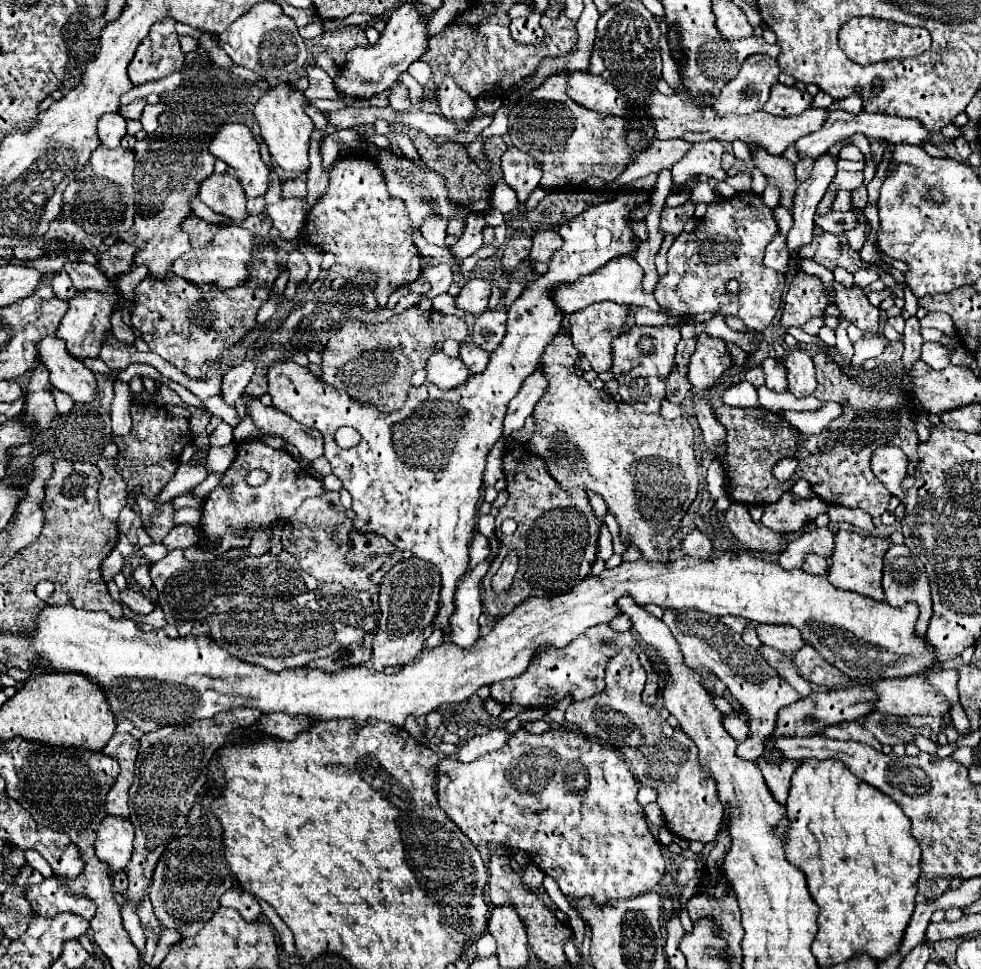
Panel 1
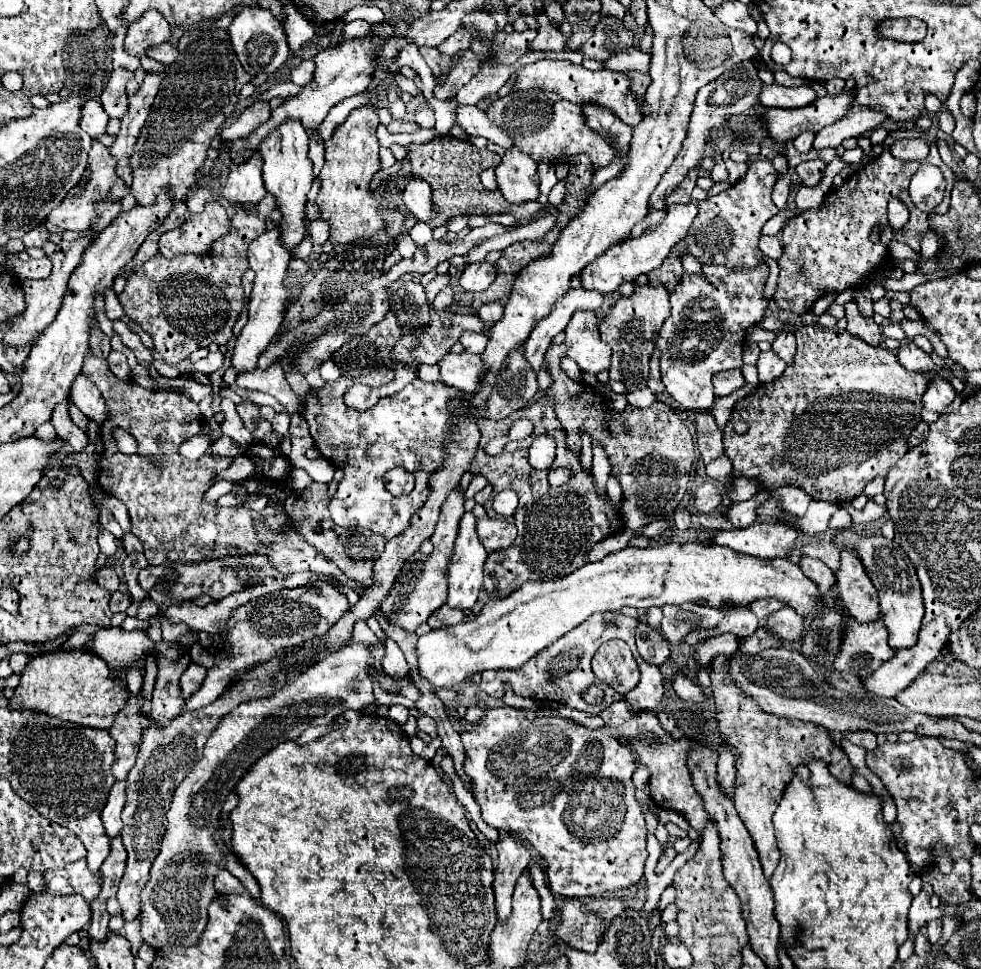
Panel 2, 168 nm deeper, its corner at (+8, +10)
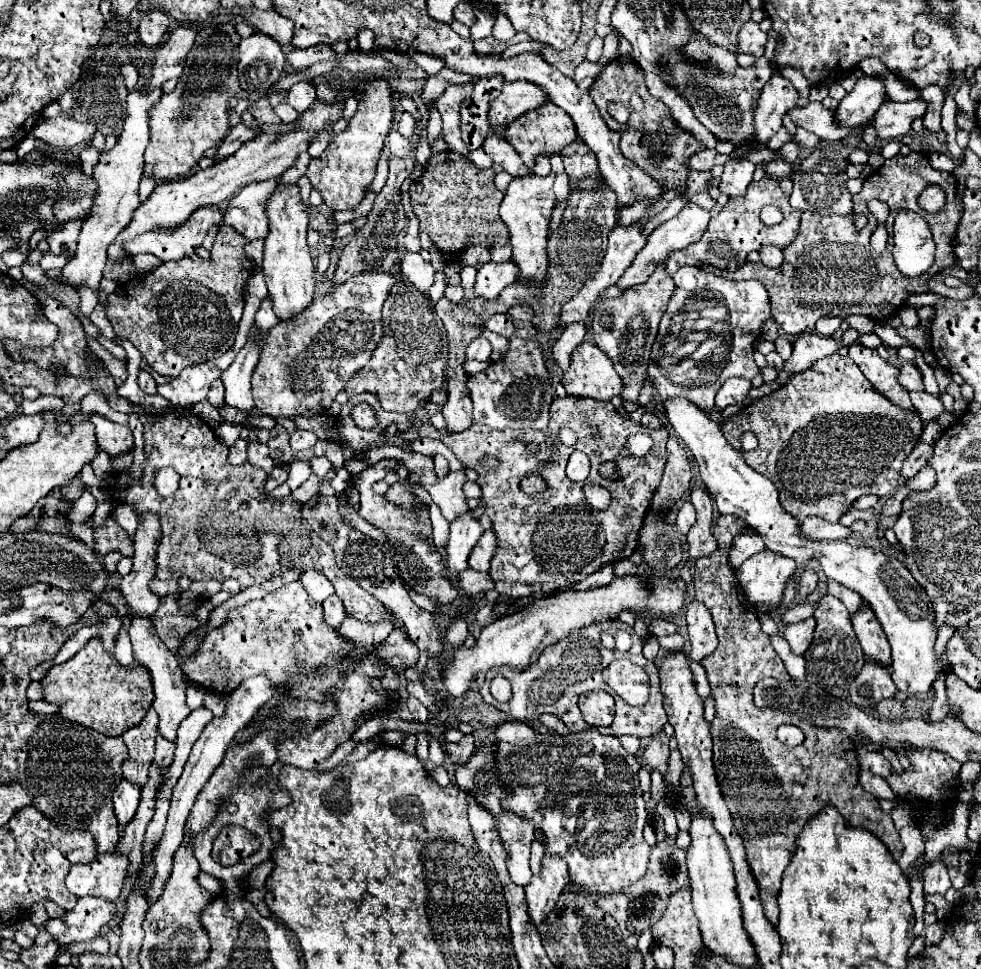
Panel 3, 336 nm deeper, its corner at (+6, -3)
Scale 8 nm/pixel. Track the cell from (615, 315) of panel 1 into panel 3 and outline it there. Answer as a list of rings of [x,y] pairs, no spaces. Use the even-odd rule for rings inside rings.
[[[582,342],[574,348],[570,368],[562,374],[562,386],[572,396],[600,402],[610,402],[622,394],[622,382],[612,368],[612,360],[590,342]]]

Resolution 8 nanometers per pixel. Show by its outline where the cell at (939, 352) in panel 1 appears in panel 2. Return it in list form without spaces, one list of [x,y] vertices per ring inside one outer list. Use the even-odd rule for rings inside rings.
[[[906,341],[900,351],[898,351],[898,359],[900,363],[910,369],[910,371],[936,371],[938,367],[934,365],[934,361],[930,359],[930,355],[926,351],[922,351],[920,347],[916,347],[912,341]]]

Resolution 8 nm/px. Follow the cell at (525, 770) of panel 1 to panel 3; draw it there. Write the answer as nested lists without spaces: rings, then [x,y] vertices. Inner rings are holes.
[[[520,722],[500,724],[494,736],[498,746],[496,768],[500,780],[512,790],[512,796],[504,798],[504,810],[536,822],[546,850],[560,854],[566,860],[572,884],[578,884],[580,890],[592,896],[604,896],[608,892],[618,892],[644,876],[650,846],[642,836],[648,814],[638,786],[640,764],[634,754],[624,750],[616,736],[604,736],[596,728],[570,736],[560,736],[556,732],[538,734],[528,724]]]

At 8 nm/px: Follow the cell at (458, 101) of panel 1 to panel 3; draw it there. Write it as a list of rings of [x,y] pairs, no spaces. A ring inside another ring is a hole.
[[[498,134],[488,136],[488,140],[484,140],[484,152],[496,162],[500,164],[512,178],[522,178],[522,176],[530,176],[532,172],[528,170],[528,166],[520,160],[520,156],[514,152],[514,148]]]

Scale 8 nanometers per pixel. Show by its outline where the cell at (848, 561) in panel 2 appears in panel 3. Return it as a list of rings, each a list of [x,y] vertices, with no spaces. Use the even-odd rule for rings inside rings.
[[[864,606],[860,612],[856,612],[856,616],[852,616],[852,626],[854,626],[858,642],[864,650],[866,662],[876,662],[876,664],[888,668],[892,664],[890,644],[880,628],[880,622],[876,620],[876,616],[872,616],[872,610],[868,606]]]

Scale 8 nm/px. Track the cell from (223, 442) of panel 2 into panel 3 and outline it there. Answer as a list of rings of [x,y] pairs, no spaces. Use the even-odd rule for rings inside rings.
[[[236,440],[236,444],[230,448],[228,462],[230,464],[244,464],[246,462],[246,448],[248,448],[246,440]]]

